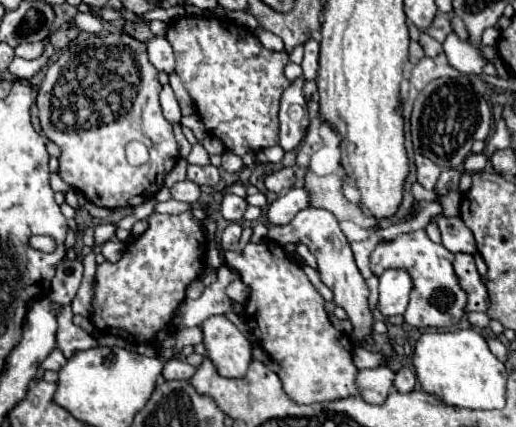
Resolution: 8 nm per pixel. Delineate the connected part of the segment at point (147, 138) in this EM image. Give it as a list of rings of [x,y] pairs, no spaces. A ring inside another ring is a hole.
[[[124,33],[110,35],[108,39],[104,35],[90,35],[84,39],[84,43],[70,45],[64,55],[48,65],[36,97],[42,133],[62,151],[58,159],[58,175],[68,185],[76,187],[76,191],[80,191],[94,205],[108,209],[136,207],[158,193],[158,189],[164,185],[166,171],[170,173],[170,169],[176,165],[178,145],[172,133],[172,125],[162,115],[158,101],[160,89],[162,85],[158,81],[158,71],[148,61],[146,45],[134,37],[130,43],[130,37]],[[130,141],[142,141],[148,147],[150,161],[146,165],[130,167],[130,163],[126,163],[124,149]]]

